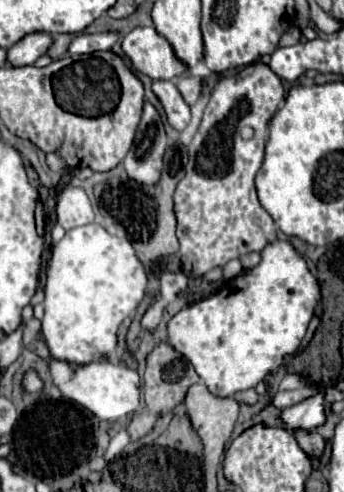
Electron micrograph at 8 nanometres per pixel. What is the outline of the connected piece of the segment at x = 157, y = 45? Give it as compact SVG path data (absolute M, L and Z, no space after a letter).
M137 27L121 43L133 67L153 81L175 79L187 71L187 65L175 55L171 43L155 27Z

